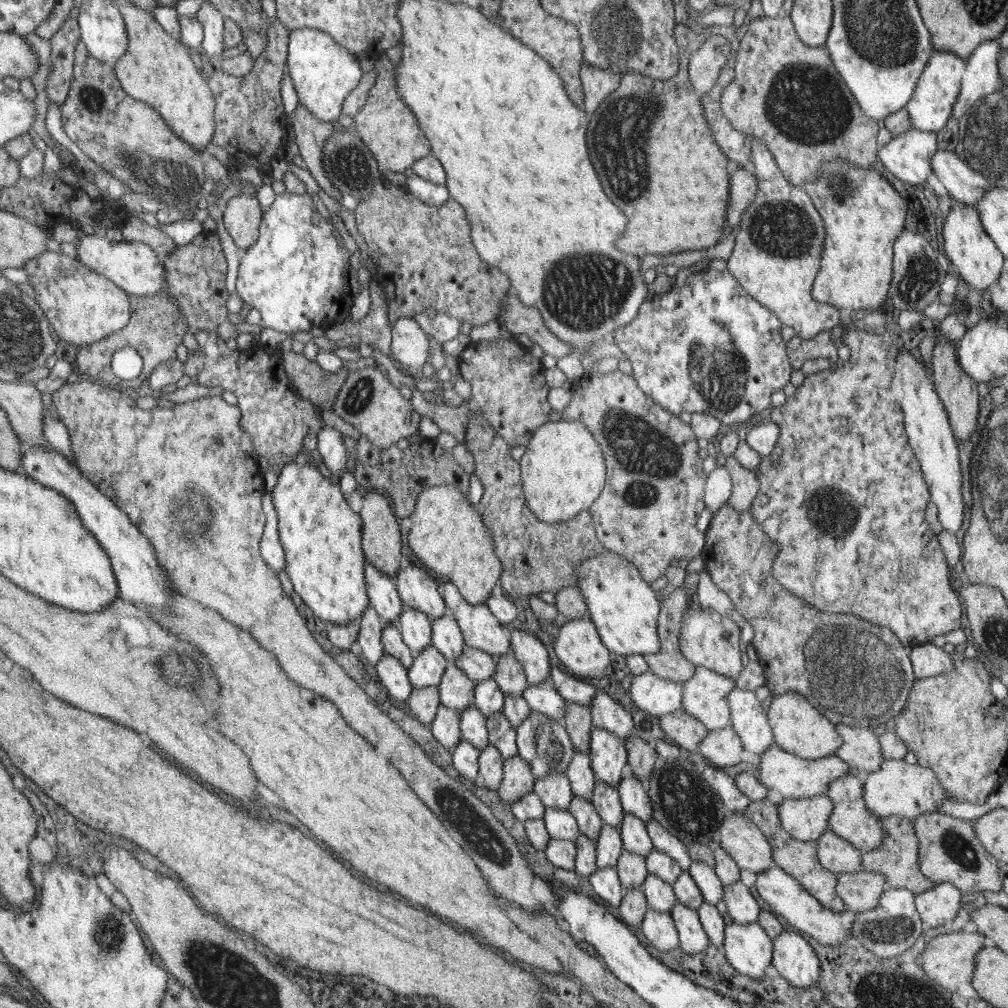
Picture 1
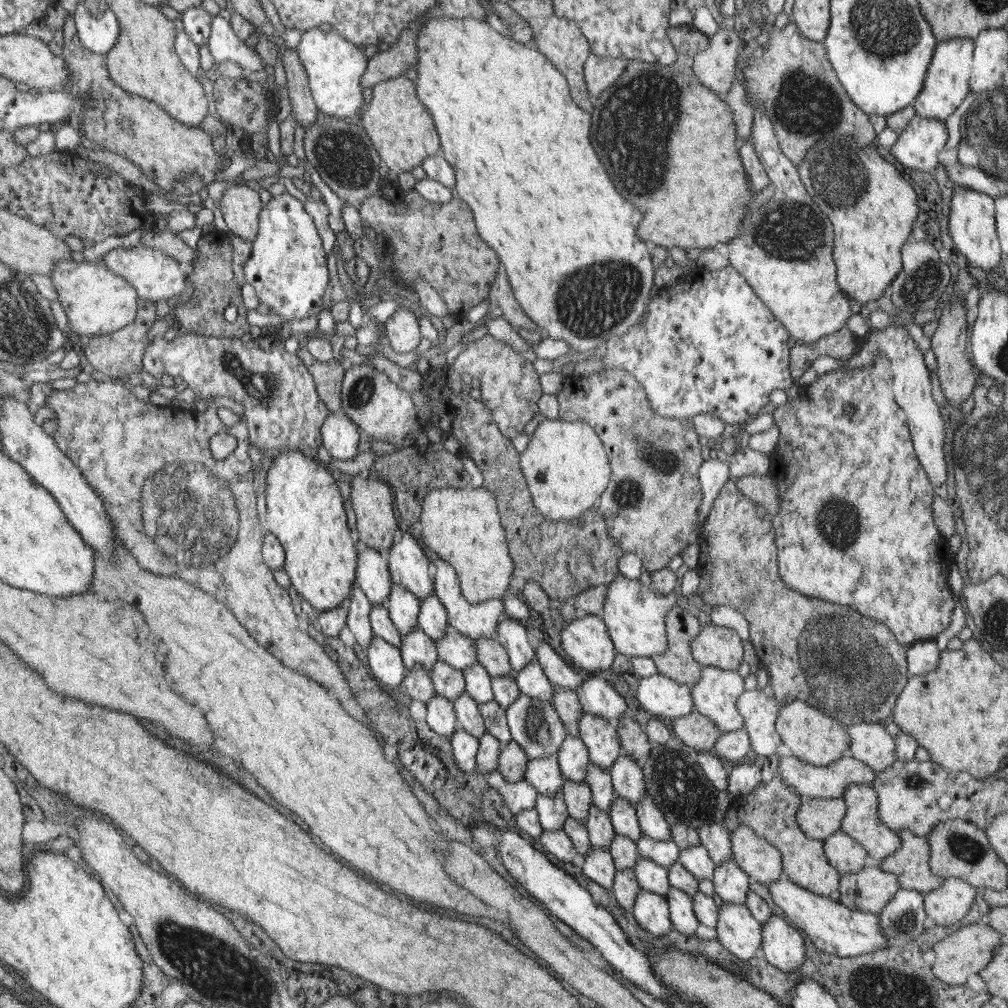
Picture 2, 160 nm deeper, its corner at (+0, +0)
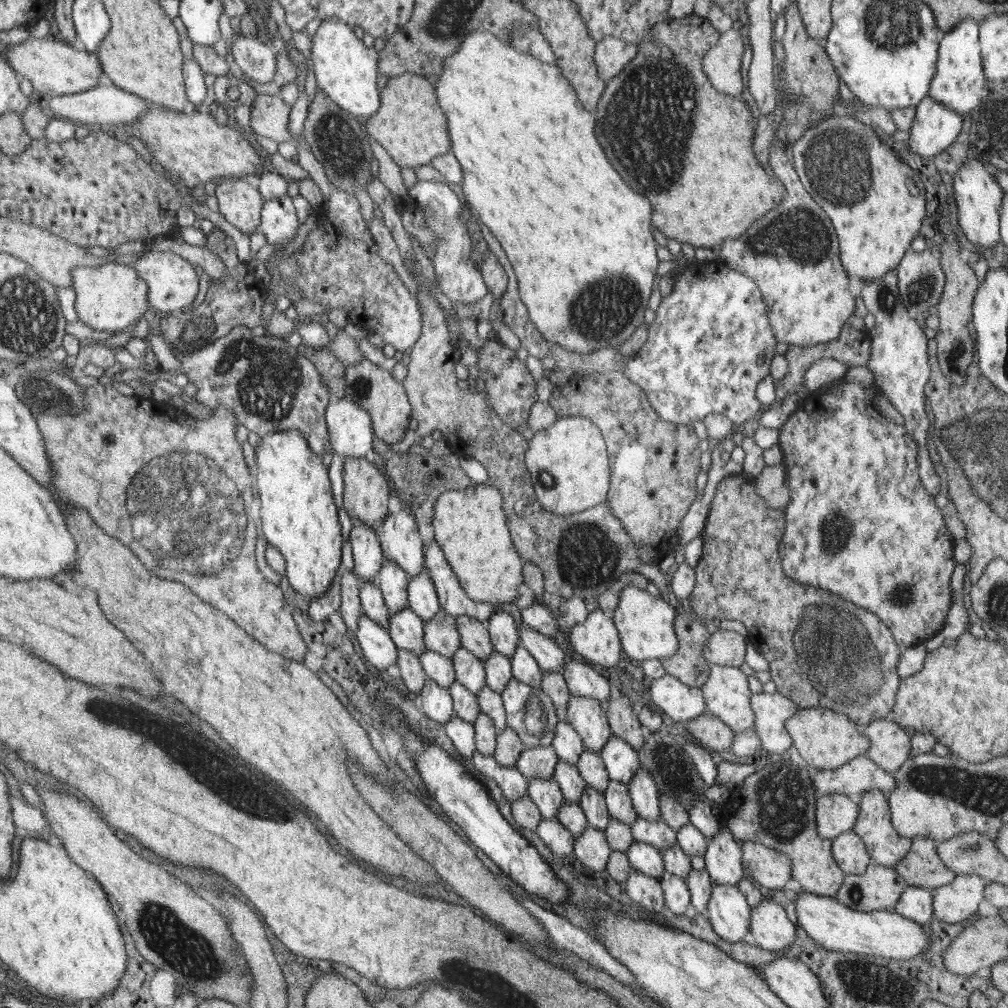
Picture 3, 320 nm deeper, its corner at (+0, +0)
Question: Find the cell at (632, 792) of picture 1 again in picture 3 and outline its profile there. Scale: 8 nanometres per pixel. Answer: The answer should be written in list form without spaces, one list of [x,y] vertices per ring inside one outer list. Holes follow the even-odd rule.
[[[612,735],[600,753],[609,778],[628,786],[634,773],[641,766],[637,750],[634,750],[624,739]]]

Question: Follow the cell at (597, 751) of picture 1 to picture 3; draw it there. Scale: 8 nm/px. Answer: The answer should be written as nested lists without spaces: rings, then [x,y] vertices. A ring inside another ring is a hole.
[[[572,694],[567,704],[567,721],[581,736],[585,748],[597,753],[611,738],[605,706],[594,697]]]

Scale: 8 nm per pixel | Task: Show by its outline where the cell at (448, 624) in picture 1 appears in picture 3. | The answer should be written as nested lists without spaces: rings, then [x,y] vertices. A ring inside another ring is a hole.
[[[420,571],[416,576],[409,577],[408,581],[409,607],[424,621],[430,620],[441,609],[432,583],[426,571]]]

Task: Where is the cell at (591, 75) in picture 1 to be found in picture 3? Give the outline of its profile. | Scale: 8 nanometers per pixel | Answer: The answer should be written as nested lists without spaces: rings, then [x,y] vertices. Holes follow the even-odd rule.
[[[615,36],[600,40],[595,49],[595,64],[604,81],[614,79],[633,59],[638,57],[639,48],[626,44]]]

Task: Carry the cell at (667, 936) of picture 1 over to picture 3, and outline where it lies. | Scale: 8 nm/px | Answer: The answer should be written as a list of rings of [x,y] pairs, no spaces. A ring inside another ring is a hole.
[[[633,869],[624,882],[628,896],[650,912],[662,914],[665,900],[661,882],[656,877]]]

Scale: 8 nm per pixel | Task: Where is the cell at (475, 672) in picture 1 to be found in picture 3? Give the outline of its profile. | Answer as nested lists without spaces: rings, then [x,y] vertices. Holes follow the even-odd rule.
[[[440,609],[430,620],[423,621],[425,648],[453,658],[461,646],[456,628],[456,618]]]

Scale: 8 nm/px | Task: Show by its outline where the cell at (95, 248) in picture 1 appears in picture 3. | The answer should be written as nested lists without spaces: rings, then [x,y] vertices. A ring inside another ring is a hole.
[[[152,250],[144,257],[140,257],[132,266],[139,272],[139,275],[149,286],[149,300],[152,308],[158,312],[168,311],[171,314],[181,312],[182,308],[190,306],[198,292],[200,292],[200,280],[194,270],[194,266],[179,254],[170,251]]]

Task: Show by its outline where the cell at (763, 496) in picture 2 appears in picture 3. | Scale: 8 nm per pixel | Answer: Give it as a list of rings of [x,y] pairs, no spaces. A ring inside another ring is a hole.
[[[784,464],[765,466],[763,471],[752,478],[756,492],[773,509],[784,509],[791,499],[786,482],[787,474]]]

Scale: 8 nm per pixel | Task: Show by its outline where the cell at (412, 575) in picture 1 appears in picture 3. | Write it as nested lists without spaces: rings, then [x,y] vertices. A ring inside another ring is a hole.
[[[402,503],[398,512],[386,516],[377,526],[384,556],[394,561],[409,577],[424,571],[424,544],[418,536],[415,514],[410,505]]]

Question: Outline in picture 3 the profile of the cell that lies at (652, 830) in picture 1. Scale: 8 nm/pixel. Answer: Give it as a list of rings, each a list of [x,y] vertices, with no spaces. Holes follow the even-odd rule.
[[[640,766],[627,787],[638,817],[649,821],[661,818],[657,784],[646,769]]]

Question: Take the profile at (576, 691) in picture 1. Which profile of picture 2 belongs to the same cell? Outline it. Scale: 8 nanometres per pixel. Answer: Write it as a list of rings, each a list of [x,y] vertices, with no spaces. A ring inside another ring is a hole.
[[[540,643],[535,650],[537,662],[543,669],[544,675],[552,683],[554,688],[564,687],[578,689],[581,685],[582,676],[576,669],[570,668],[564,658],[561,658],[550,643]]]

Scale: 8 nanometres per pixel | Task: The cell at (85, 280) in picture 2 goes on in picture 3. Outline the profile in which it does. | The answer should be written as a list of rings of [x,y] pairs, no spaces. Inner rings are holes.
[[[103,261],[98,266],[81,266],[73,270],[76,291],[75,310],[79,320],[96,331],[122,332],[144,316],[150,308],[149,286],[132,266]]]

